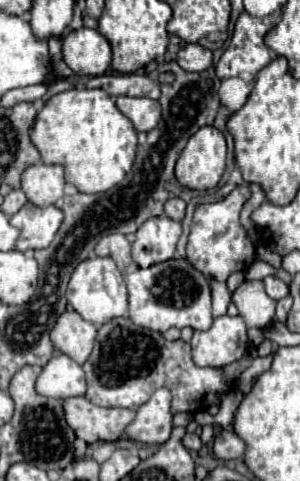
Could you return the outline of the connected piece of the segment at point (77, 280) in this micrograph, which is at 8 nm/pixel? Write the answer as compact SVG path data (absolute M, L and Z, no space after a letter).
M86 258L80 262L68 282L66 288L66 298L68 304L88 322L102 326L102 322L108 322L110 318L126 316L126 306L128 306L128 292L124 284L124 274L118 270L116 262L112 258Z

